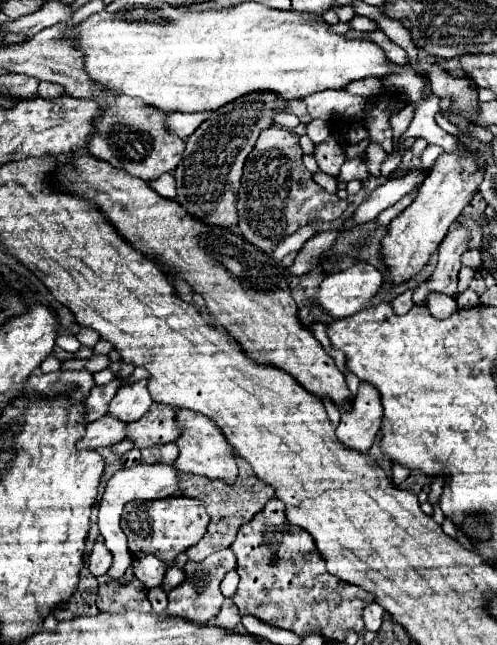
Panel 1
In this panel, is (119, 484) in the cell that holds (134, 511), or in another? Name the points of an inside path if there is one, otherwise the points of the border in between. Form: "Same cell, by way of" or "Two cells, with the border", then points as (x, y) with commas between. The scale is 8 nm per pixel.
Two cells, with the border (132, 559), (128, 549), (126, 534), (122, 531), (120, 525), (124, 507), (130, 501), (165, 499), (166, 497), (173, 497), (179, 494)

